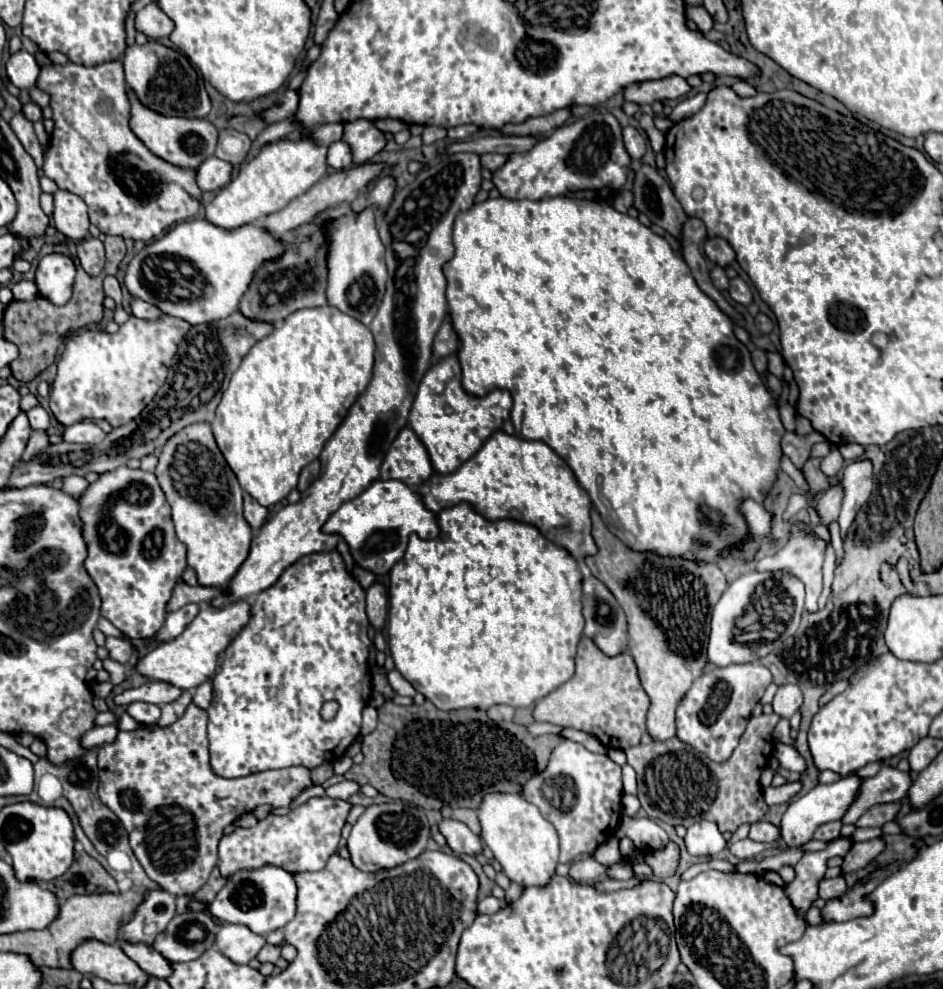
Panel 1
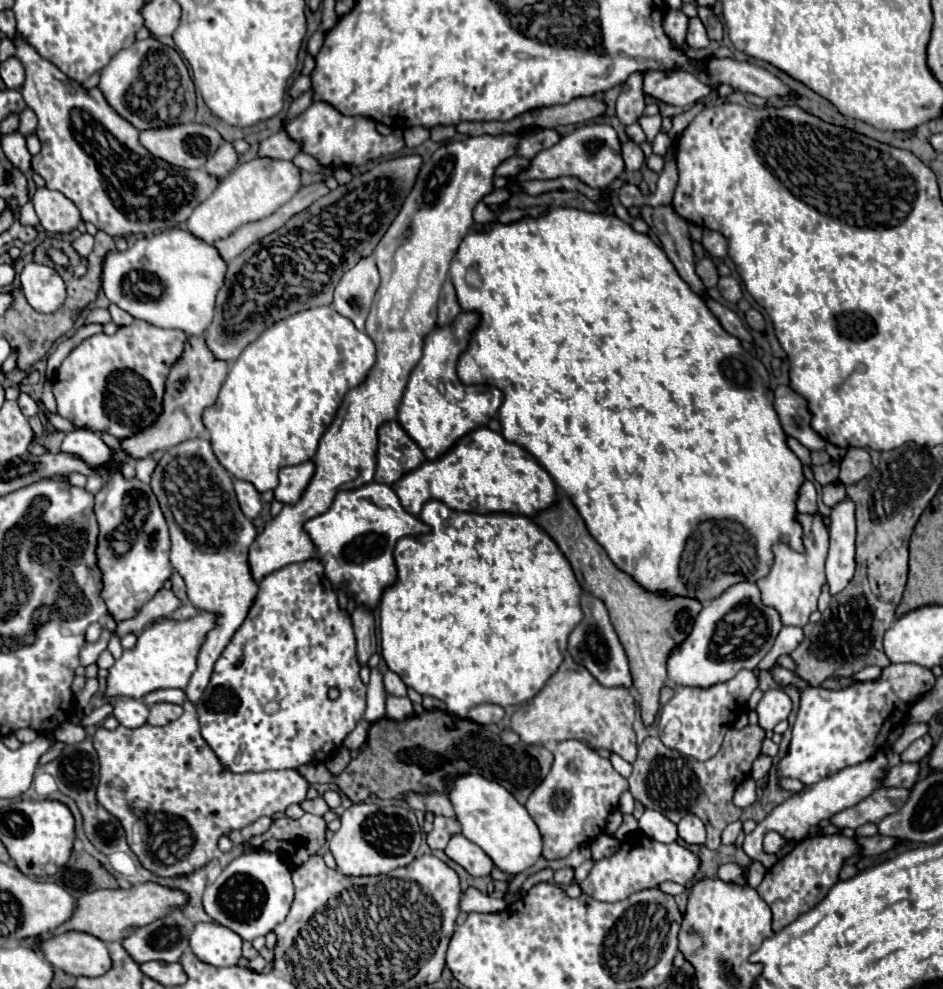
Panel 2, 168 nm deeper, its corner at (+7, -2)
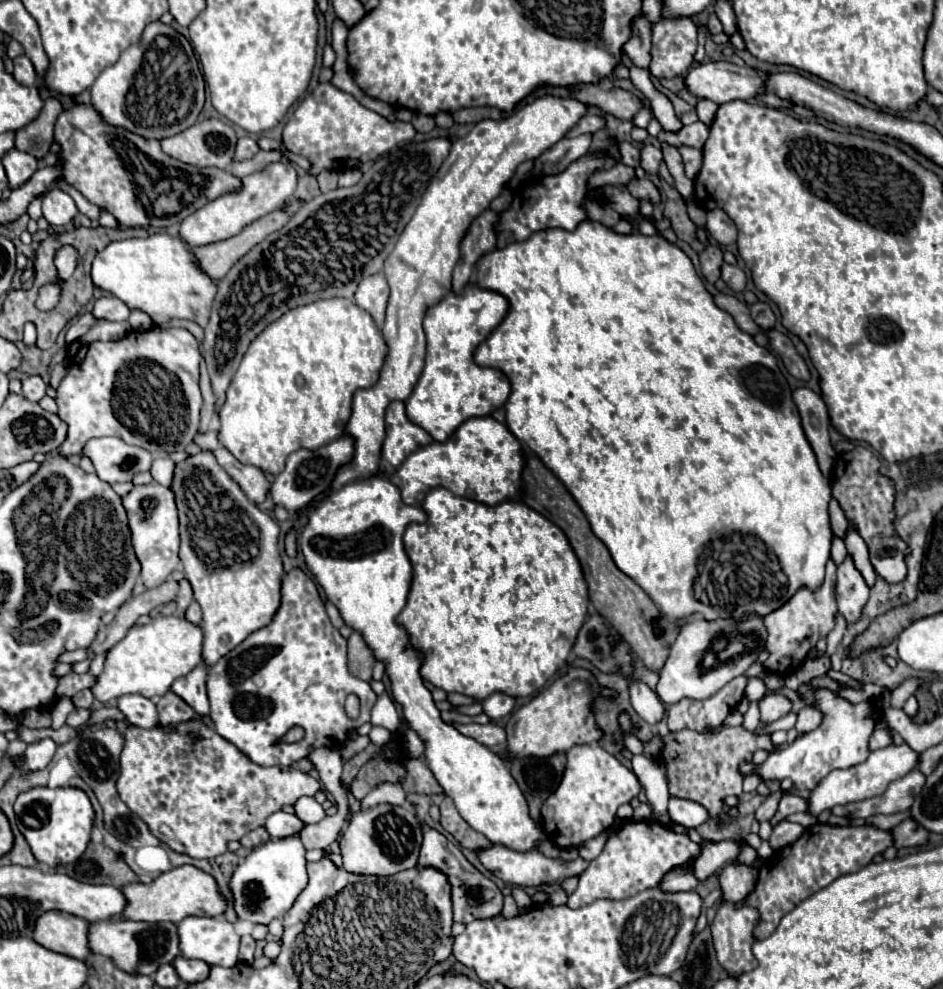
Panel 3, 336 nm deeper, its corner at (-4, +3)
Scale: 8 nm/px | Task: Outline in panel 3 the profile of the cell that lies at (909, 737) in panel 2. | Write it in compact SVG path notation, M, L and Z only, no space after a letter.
M875 729L871 739L869 739L869 749L875 751L875 749L881 749L881 747L887 747L891 743L891 735L883 729Z

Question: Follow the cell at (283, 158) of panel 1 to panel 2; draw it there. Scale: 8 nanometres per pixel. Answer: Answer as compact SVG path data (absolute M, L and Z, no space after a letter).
M252 158L238 168L234 168L210 194L208 200L194 208L192 216L188 218L188 230L194 236L214 244L220 238L230 236L242 224L262 220L274 214L282 204L286 204L302 186L300 168L292 160L274 160L274 158Z

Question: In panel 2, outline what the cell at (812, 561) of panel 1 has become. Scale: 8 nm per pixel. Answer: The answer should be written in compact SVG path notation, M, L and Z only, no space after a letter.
M798 512L794 520L802 526L804 552L796 552L784 542L774 544L774 550L772 550L774 562L770 566L770 572L758 580L758 586L762 592L762 602L766 606L778 608L784 626L806 626L808 616L816 610L820 588L826 582L824 562L828 556L828 528L824 524L822 514L800 514Z

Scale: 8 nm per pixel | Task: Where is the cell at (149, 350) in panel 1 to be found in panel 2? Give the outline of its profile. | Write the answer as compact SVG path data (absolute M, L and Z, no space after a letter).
M134 320L130 326L120 326L116 334L100 332L82 340L64 358L56 372L52 390L58 404L58 414L72 420L78 428L90 426L92 430L102 430L116 438L132 436L138 432L138 428L144 428L150 424L150 420L154 420L154 416L158 416L158 408L162 408L162 384L166 382L166 372L170 372L170 364L174 364L174 360L178 360L182 354L184 342L186 334L182 330L164 330L144 320Z

